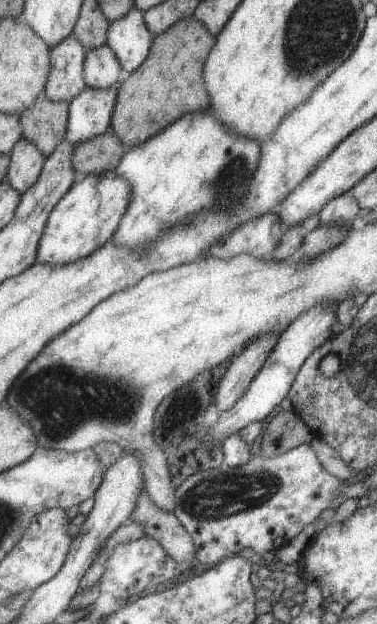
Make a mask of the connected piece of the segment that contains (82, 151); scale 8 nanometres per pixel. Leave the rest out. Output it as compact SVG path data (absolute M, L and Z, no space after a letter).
M111 127L102 135L96 135L75 145L73 166L79 177L116 170L127 148Z

